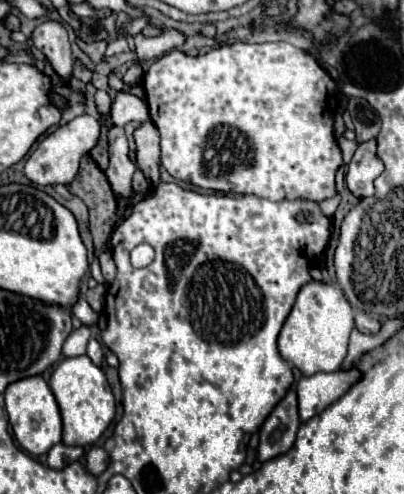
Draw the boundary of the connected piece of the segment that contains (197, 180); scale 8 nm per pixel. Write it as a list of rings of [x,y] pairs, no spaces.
[[[276,41],[276,43],[232,43],[232,45],[222,45],[218,49],[212,49],[206,55],[186,55],[178,49],[162,55],[160,59],[152,61],[146,65],[144,71],[144,91],[146,91],[146,103],[150,111],[150,119],[160,131],[160,145],[162,145],[162,167],[178,181],[192,183],[202,189],[212,189],[220,193],[236,193],[236,195],[258,195],[262,199],[270,201],[282,201],[282,199],[310,199],[314,203],[320,203],[324,199],[334,197],[336,191],[336,171],[344,165],[342,151],[338,147],[336,135],[334,135],[334,115],[336,115],[336,101],[334,101],[334,111],[332,111],[332,99],[336,99],[336,83],[332,77],[320,67],[320,63],[308,55],[306,51],[286,43],[286,41]]]

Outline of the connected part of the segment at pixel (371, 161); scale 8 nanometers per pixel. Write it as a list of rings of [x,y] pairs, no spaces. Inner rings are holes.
[[[376,141],[362,143],[350,165],[346,167],[346,185],[356,197],[374,195],[372,181],[384,171],[382,161],[376,157]]]

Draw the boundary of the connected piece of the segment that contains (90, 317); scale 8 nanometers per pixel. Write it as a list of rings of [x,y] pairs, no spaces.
[[[80,292],[71,311],[84,325],[96,325],[98,322],[97,314],[90,307],[84,295]]]

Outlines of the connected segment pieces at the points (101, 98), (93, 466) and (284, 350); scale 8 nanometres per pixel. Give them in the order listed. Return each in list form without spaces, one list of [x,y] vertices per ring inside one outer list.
[[[97,90],[95,94],[95,102],[98,111],[102,113],[102,117],[108,117],[108,115],[110,115],[110,105],[112,105],[110,95],[104,90]]]
[[[92,447],[86,453],[86,471],[90,475],[98,477],[108,465],[110,465],[110,455],[106,455],[106,451],[102,447]]]
[[[308,281],[296,295],[296,303],[288,315],[288,319],[282,325],[282,331],[278,335],[278,349],[280,355],[298,367],[304,375],[314,375],[318,371],[336,371],[340,369],[346,351],[348,351],[348,337],[354,329],[354,311],[350,303],[346,301],[342,289],[338,285],[330,285],[328,281]]]

